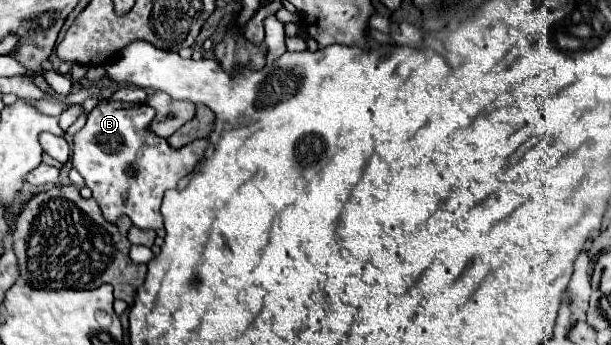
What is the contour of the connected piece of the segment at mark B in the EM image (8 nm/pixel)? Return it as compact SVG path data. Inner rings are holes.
M108 100L100 102L88 114L86 126L74 134L72 166L82 174L86 186L92 190L92 198L98 202L108 222L114 222L118 216L126 214L138 228L162 228L160 204L164 190L176 188L176 182L194 170L208 146L206 140L198 140L180 150L172 150L166 140L146 132L152 118L154 110L146 104ZM128 166L136 170L134 178L126 174Z

